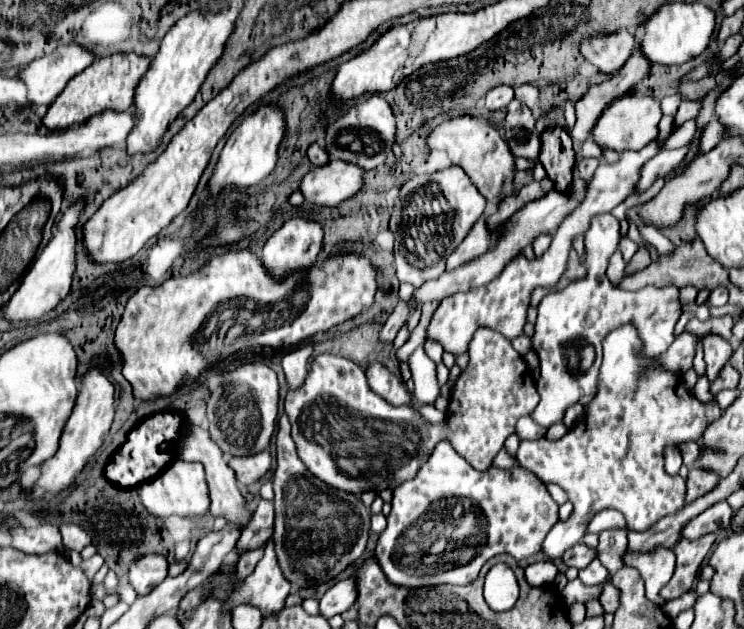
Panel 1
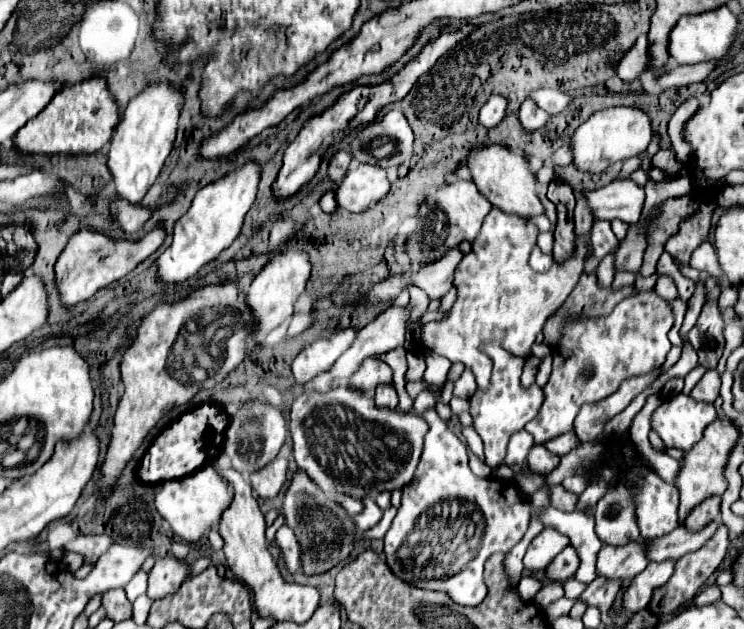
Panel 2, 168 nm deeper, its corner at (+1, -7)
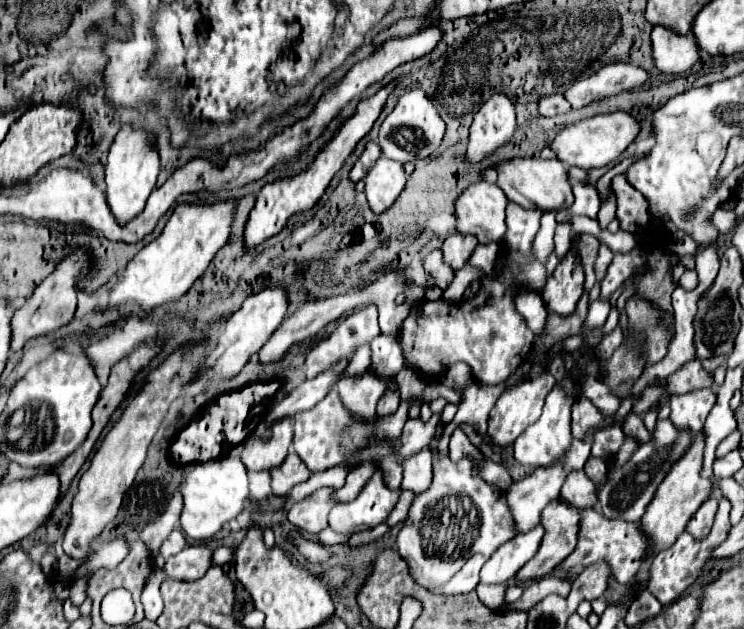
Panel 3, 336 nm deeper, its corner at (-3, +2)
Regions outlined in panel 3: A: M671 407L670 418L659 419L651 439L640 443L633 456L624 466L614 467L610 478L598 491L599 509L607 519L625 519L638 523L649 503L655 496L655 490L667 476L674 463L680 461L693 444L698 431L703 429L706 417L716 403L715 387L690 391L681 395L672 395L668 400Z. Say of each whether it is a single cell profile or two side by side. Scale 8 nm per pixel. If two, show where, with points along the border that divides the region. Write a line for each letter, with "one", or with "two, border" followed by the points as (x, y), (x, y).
A: two, border (670, 417), (676, 426), (689, 428), (695, 434)

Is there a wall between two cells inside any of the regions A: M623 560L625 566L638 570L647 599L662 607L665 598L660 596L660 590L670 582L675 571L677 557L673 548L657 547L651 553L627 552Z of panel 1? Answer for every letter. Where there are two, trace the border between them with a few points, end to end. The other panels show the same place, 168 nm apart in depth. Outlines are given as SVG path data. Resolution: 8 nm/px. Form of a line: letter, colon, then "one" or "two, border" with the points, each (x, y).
A: one

